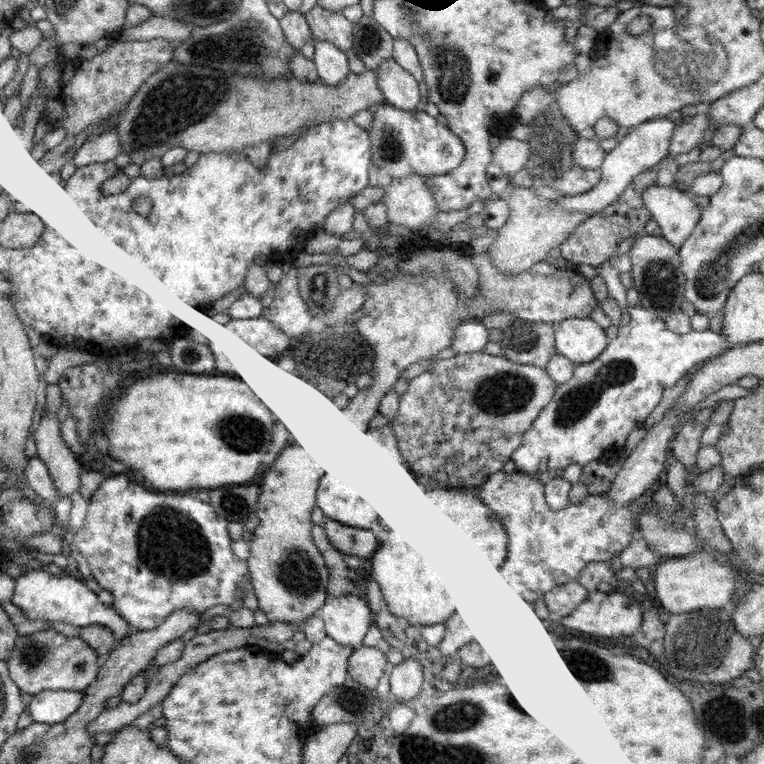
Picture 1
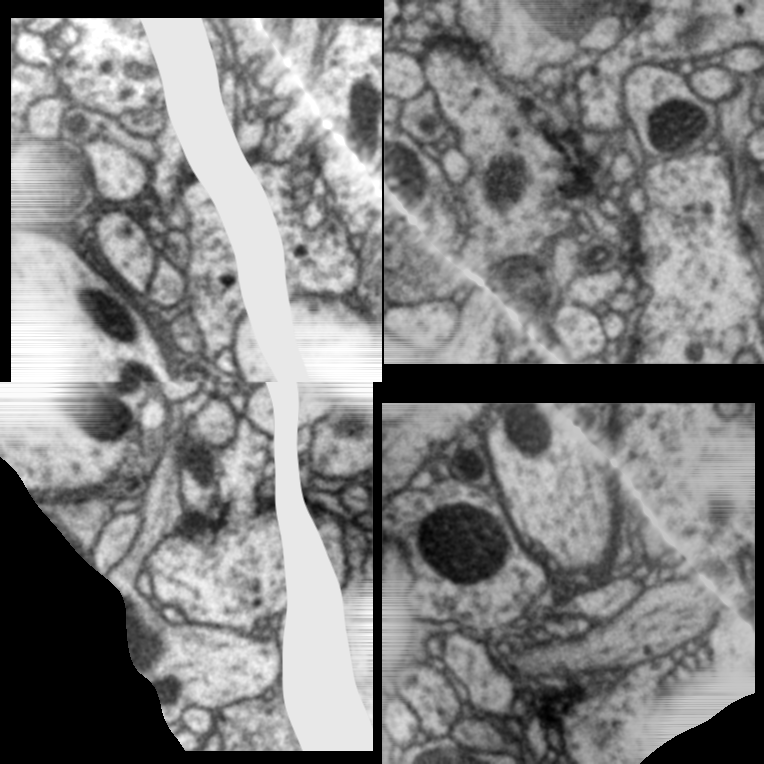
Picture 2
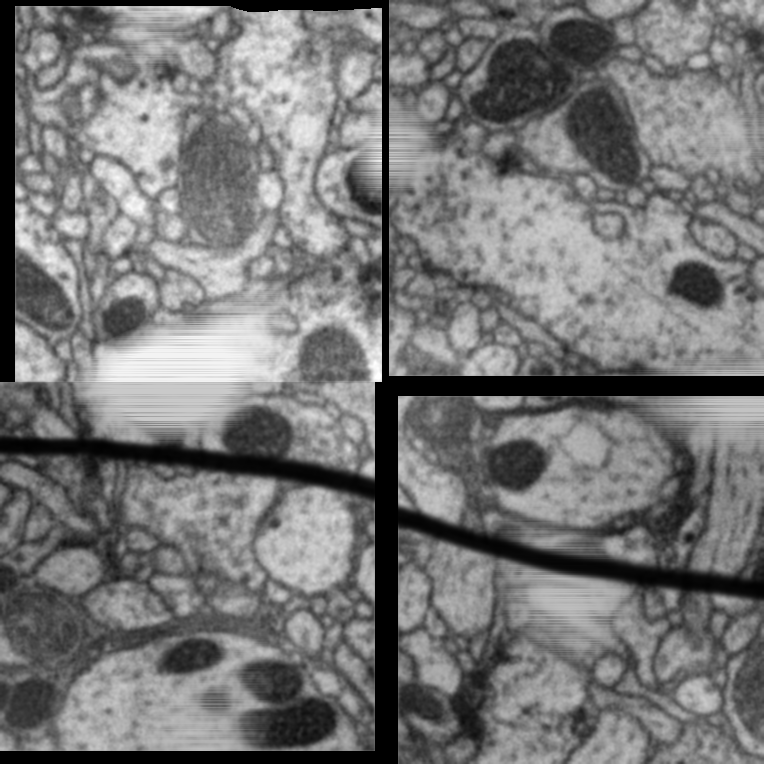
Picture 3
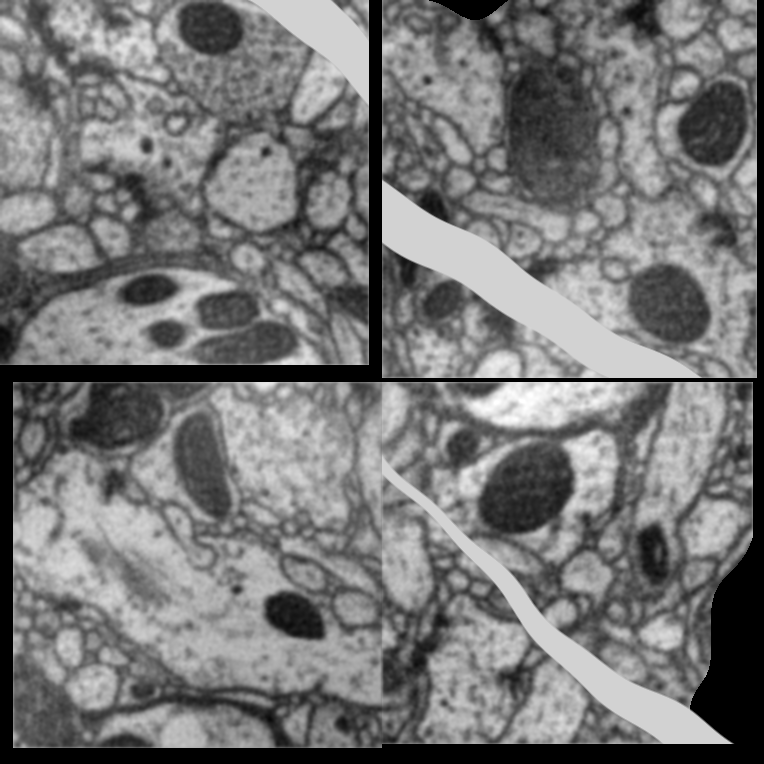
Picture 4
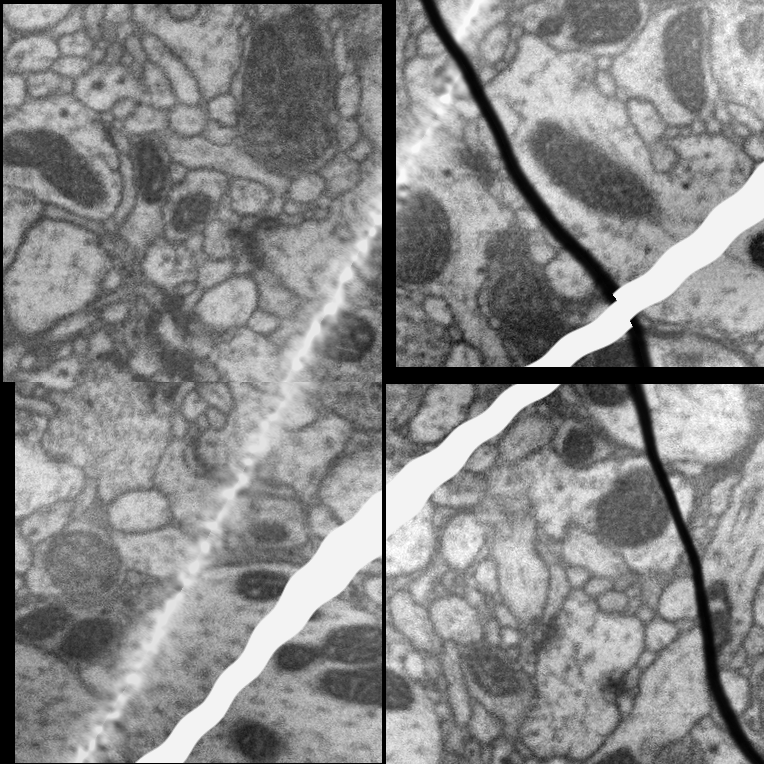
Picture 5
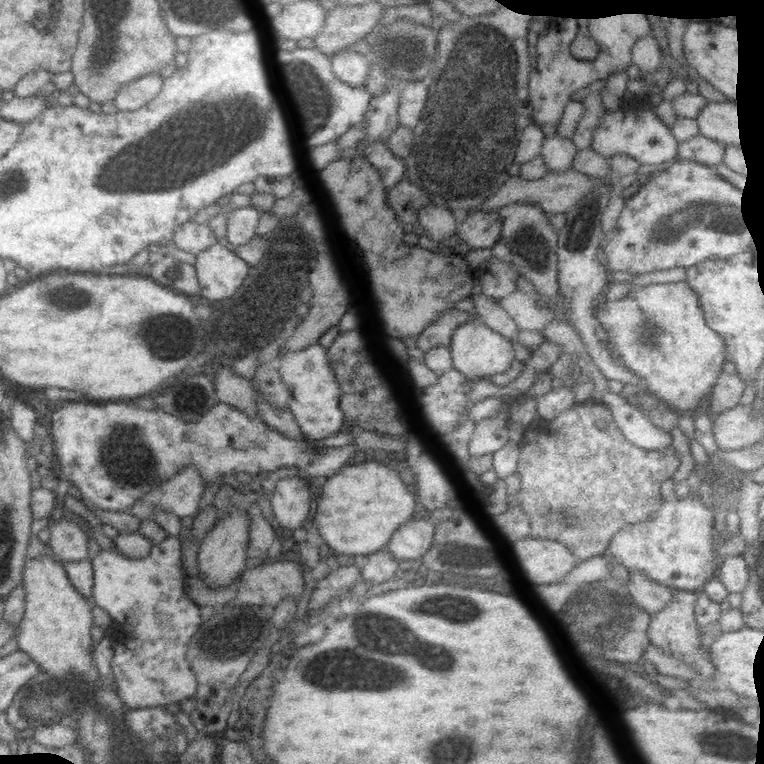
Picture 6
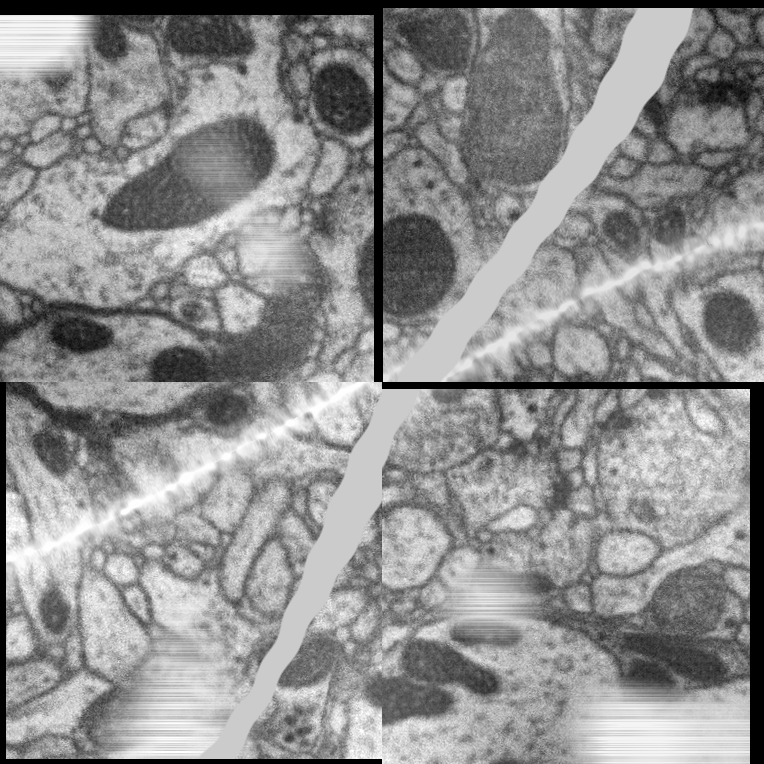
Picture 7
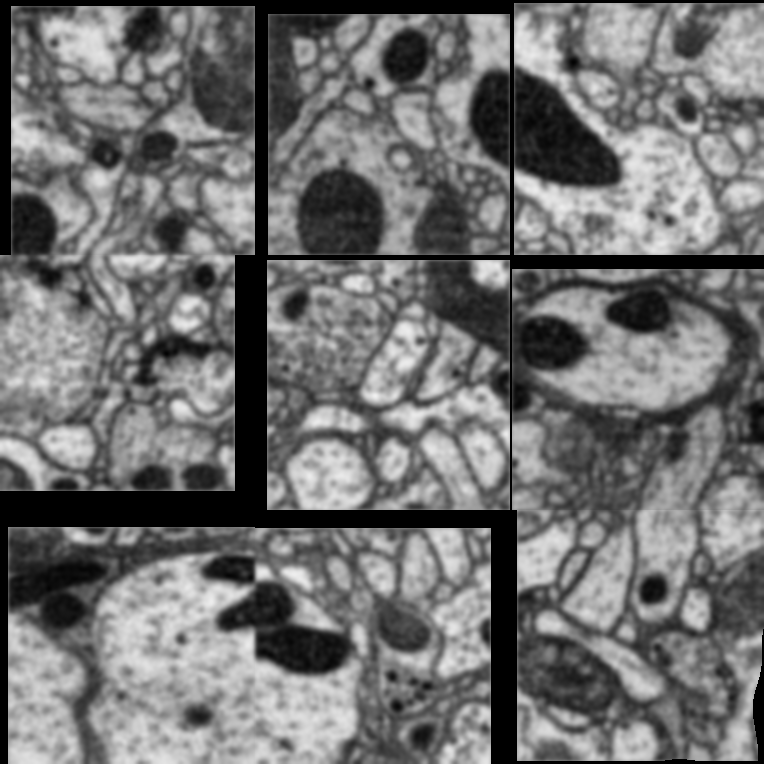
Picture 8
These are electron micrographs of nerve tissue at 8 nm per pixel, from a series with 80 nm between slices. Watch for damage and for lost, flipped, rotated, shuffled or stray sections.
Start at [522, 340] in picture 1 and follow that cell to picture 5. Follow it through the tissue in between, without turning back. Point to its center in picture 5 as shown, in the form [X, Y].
[276, 299]

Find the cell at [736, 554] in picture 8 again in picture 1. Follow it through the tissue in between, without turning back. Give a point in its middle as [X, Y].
[38, 596]

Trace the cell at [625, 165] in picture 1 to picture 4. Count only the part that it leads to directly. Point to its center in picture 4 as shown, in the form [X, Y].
[453, 145]

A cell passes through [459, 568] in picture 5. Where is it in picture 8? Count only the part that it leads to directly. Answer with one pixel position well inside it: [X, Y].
[392, 457]

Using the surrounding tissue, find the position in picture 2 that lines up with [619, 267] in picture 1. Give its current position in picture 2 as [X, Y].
[444, 0]

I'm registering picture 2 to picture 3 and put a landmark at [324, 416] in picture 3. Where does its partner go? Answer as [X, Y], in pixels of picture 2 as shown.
[452, 229]

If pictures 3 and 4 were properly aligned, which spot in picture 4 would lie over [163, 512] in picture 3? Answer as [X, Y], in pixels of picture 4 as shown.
[106, 155]

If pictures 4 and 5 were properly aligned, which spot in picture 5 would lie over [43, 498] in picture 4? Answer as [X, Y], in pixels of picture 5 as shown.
[503, 96]

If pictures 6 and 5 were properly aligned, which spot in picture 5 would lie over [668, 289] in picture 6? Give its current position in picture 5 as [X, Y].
[55, 228]

